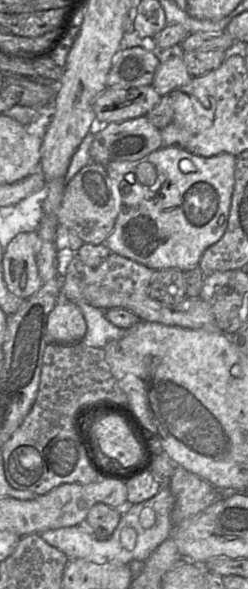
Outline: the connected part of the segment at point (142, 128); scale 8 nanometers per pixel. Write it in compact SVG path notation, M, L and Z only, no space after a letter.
M145 116L100 125L90 147L91 160L103 166L112 161L141 161L163 147L160 130Z

